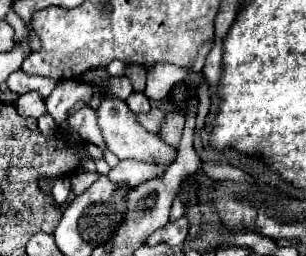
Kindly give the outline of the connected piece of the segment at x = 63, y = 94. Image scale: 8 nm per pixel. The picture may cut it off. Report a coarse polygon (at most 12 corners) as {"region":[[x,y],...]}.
{"region":[[60,81],[44,101],[62,123],[76,101],[90,103],[96,85]]}

